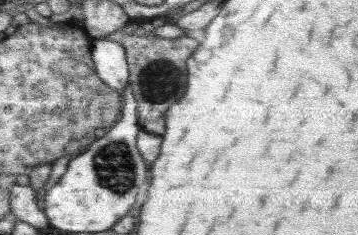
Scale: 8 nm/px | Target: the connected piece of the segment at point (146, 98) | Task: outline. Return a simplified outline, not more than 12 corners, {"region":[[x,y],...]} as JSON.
{"region":[[118,30],[141,130],[163,135],[186,93],[188,36],[147,39]]}

